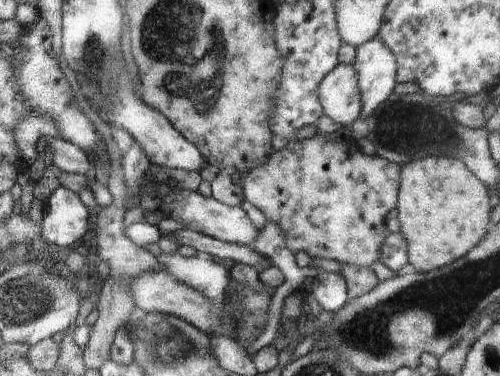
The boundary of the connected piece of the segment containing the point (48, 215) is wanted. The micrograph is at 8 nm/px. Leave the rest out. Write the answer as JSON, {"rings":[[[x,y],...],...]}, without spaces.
{"rings":[[[60,186],[44,204],[40,229],[48,243],[69,247],[87,233],[89,210],[76,193]]]}

